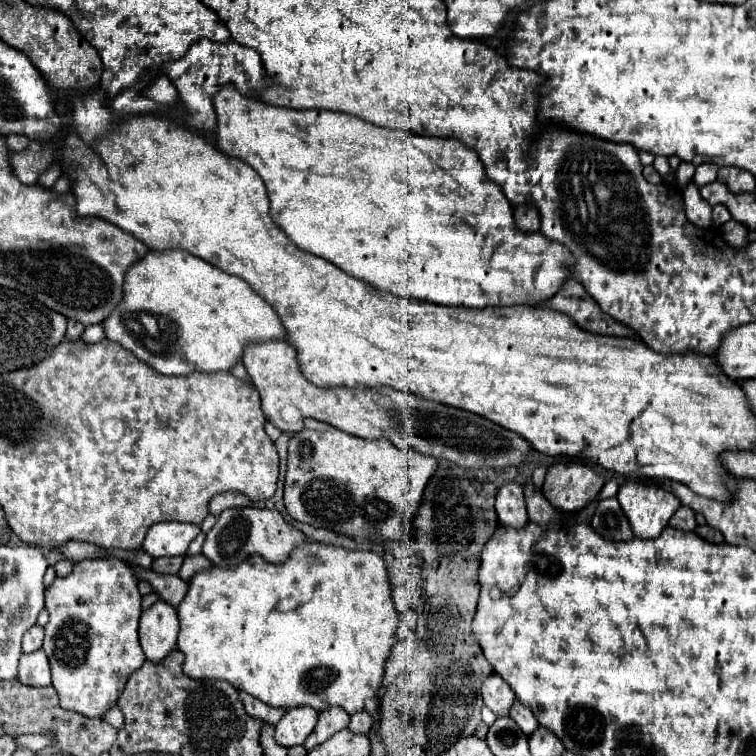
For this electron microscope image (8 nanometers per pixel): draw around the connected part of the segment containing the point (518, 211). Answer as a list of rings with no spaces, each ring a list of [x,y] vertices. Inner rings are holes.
[[[516,205],[514,207],[514,219],[522,231],[530,231],[530,233],[540,231],[540,215],[538,215],[536,207]]]

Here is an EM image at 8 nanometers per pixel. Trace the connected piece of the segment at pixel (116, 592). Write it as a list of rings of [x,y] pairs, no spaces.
[[[108,555],[106,559],[78,561],[70,575],[56,577],[46,589],[46,609],[50,615],[44,627],[44,653],[52,667],[52,685],[60,695],[60,705],[68,711],[76,711],[86,717],[104,717],[106,709],[116,703],[128,677],[146,661],[138,643],[138,619],[140,619],[140,591],[134,571],[128,563]]]

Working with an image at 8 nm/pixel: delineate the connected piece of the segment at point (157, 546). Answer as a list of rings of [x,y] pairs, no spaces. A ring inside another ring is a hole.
[[[154,523],[142,543],[142,549],[152,557],[174,557],[186,555],[190,541],[200,533],[198,525],[192,523]]]

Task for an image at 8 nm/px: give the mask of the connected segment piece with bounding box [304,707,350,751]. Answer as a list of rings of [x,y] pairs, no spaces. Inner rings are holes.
[[[330,707],[330,711],[322,711],[314,731],[308,735],[308,739],[304,743],[306,751],[312,751],[314,747],[318,747],[326,739],[330,739],[336,731],[348,727],[348,719],[350,719],[350,715],[346,715],[346,711],[342,711],[340,707]]]

